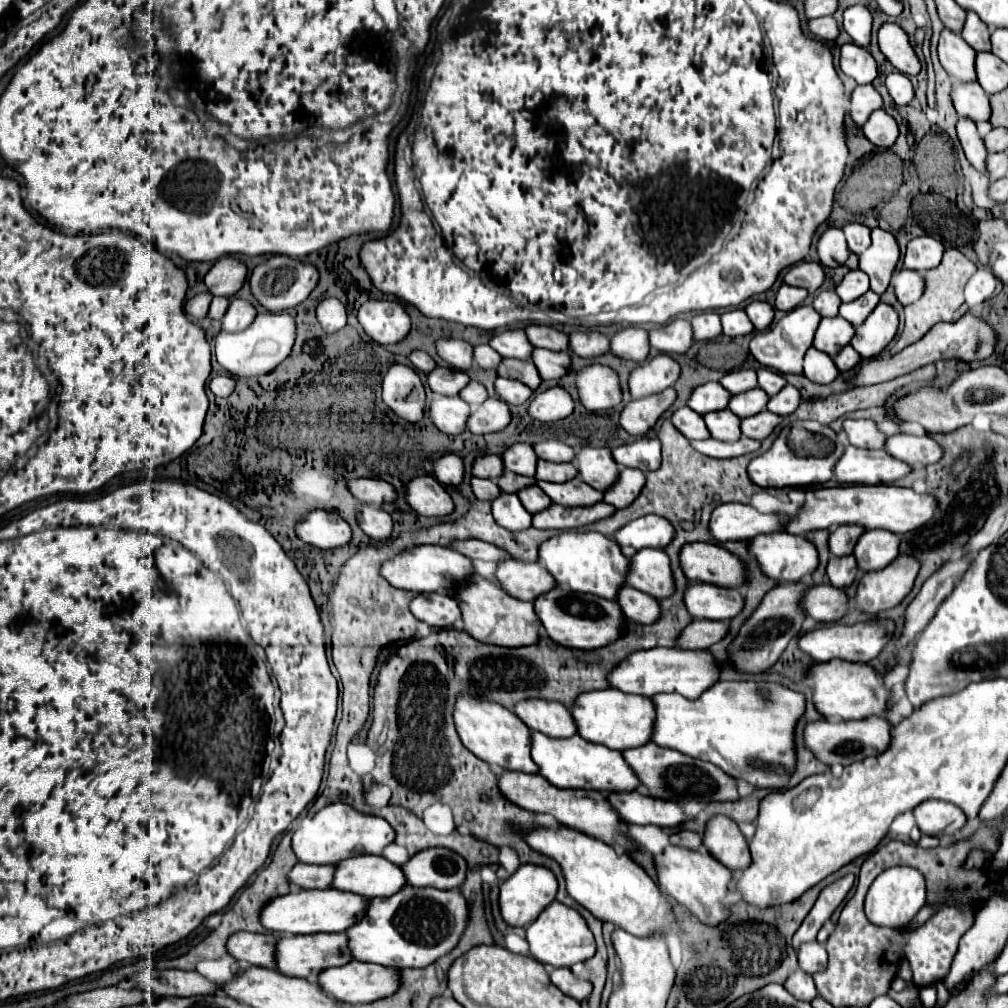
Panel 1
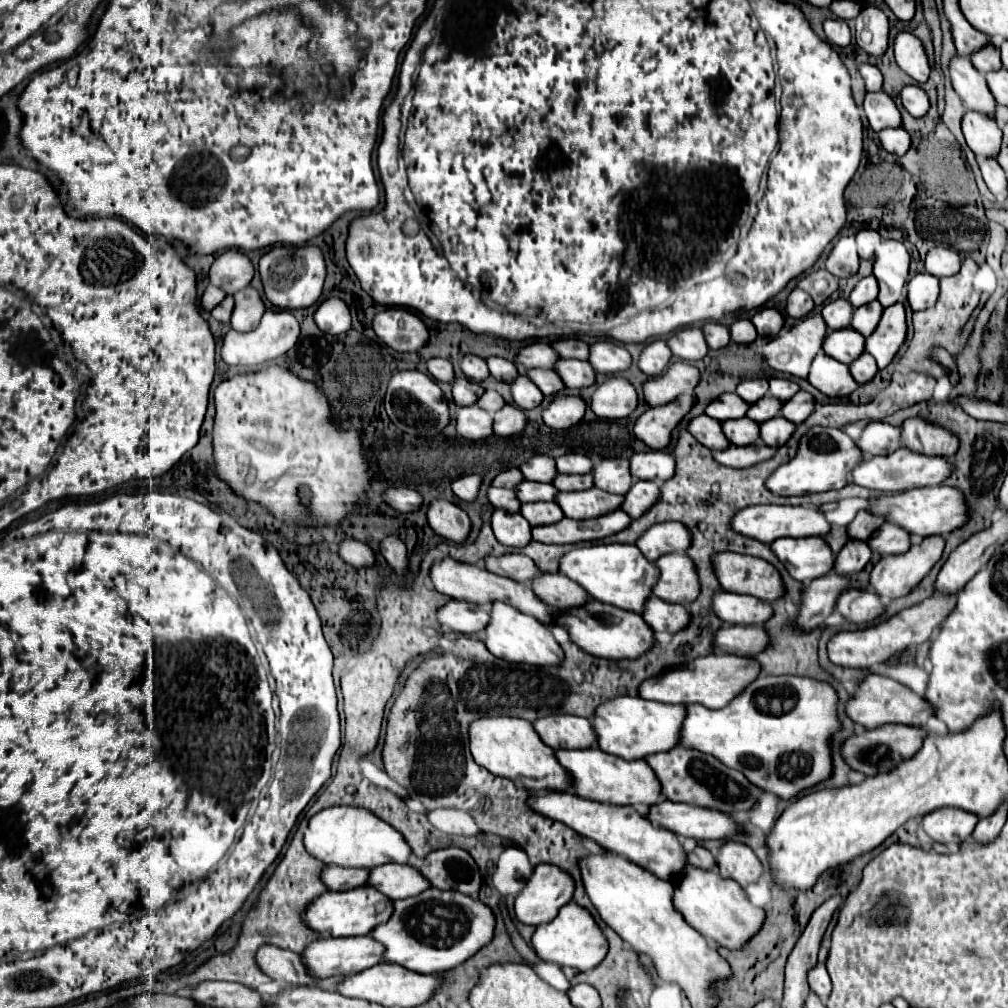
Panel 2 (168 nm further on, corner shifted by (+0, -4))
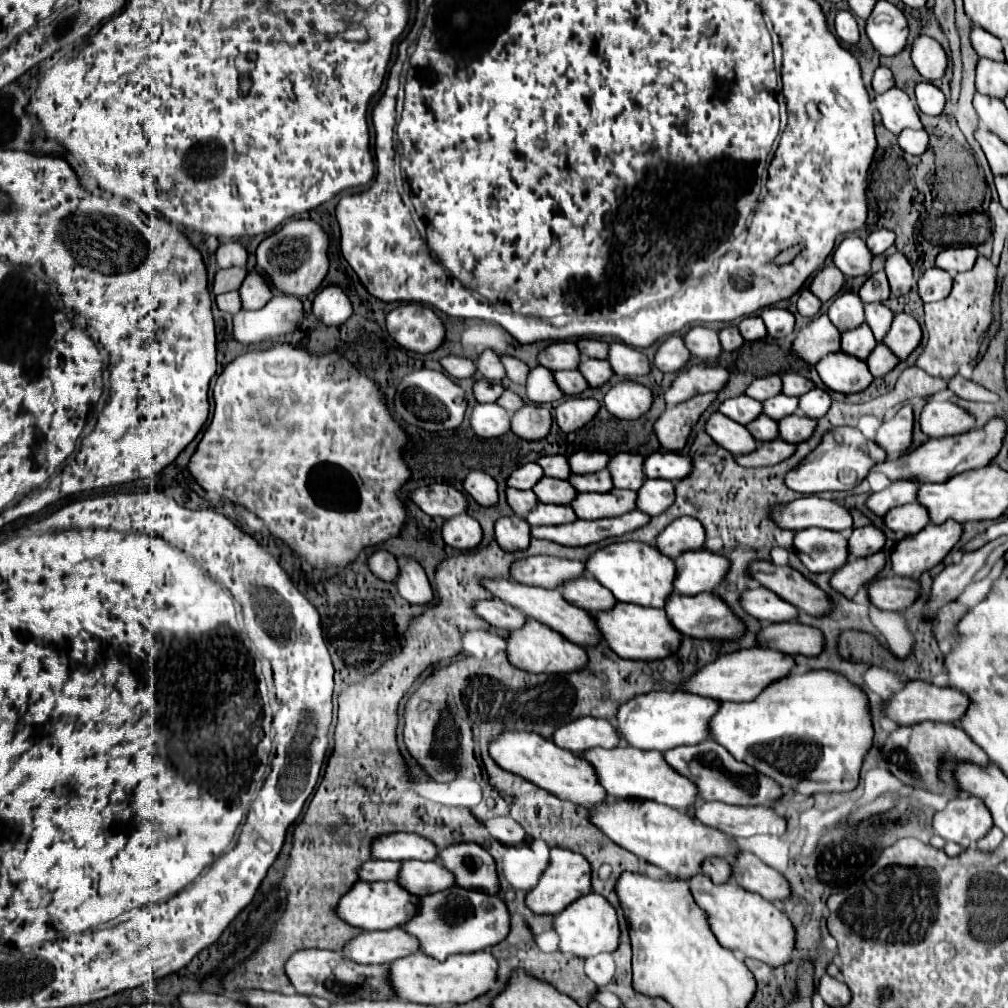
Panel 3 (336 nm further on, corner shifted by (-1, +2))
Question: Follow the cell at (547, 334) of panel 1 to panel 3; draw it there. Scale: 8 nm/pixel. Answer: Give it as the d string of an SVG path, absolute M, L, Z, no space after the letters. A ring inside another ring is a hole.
M580 339L578 347L580 347L580 353L584 357L594 357L594 359L606 359L608 357L608 343L606 341Z

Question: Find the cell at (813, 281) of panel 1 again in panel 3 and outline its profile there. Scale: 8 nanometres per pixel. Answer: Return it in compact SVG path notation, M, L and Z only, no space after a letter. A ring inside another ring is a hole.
M826 265L824 269L820 269L814 275L814 279L810 283L810 291L816 293L816 297L820 301L830 301L834 295L838 295L844 281L846 281L846 277L836 265Z

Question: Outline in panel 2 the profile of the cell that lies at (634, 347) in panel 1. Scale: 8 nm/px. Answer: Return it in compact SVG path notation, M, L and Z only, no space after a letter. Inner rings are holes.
M657 339L657 341L649 343L649 345L645 345L645 349L641 351L639 369L645 375L659 375L667 367L669 359L671 359L669 347L665 345L663 339Z

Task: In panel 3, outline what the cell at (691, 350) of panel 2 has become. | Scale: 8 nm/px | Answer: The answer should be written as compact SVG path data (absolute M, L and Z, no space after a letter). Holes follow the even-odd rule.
M692 327L684 335L686 347L694 357L700 359L716 359L722 353L722 345L718 339L718 333L708 327Z

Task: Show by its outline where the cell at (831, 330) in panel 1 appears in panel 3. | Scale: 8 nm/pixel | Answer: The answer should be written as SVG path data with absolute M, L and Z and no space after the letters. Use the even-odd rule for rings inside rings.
M866 323L862 327L856 327L856 331L842 333L842 351L848 355L854 355L858 359L868 359L874 347L876 347L876 339Z

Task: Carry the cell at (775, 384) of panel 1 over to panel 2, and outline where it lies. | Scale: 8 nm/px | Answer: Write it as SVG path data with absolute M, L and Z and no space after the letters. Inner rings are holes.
M773 377L769 379L769 395L777 397L779 401L787 401L789 397L793 397L799 391L799 385L781 377Z

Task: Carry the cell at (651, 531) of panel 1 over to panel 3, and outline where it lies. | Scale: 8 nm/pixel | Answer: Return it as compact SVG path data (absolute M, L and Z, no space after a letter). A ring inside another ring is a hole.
M680 517L672 521L656 539L656 547L668 555L670 559L676 559L684 551L696 551L704 547L704 527L694 517Z

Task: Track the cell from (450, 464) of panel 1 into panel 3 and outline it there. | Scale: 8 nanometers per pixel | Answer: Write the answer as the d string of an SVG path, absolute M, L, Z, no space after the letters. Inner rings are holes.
M472 471L464 479L464 489L482 507L492 507L498 503L498 483L484 471Z

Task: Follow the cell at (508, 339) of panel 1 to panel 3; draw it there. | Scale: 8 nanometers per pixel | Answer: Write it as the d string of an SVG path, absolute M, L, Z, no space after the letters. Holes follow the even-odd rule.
M560 341L560 343L552 343L550 347L546 347L540 357L538 357L540 365L558 371L558 369L578 369L580 365L580 349L576 347L574 341Z

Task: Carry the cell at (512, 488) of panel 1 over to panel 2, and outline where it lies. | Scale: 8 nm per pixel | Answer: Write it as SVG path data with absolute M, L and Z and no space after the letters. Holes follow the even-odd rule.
M521 481L515 487L515 495L521 503L525 501L553 501L557 489L551 483L537 483L537 481Z

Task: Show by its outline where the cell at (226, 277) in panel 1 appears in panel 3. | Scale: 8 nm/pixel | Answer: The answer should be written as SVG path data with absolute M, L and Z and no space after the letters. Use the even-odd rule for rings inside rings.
M238 241L222 243L216 251L218 267L246 267L246 259L248 259L248 253Z

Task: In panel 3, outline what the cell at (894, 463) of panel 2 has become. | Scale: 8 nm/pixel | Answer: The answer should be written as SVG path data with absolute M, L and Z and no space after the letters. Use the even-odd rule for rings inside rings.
M990 419L984 427L976 427L968 433L930 439L924 445L920 445L916 451L908 453L906 457L896 459L896 461L878 463L872 471L886 473L890 477L890 481L918 479L922 483L942 483L958 473L964 473L970 469L980 469L980 467L992 463L992 459L996 459L996 455L1000 453L1002 441L1004 441L1004 419Z

